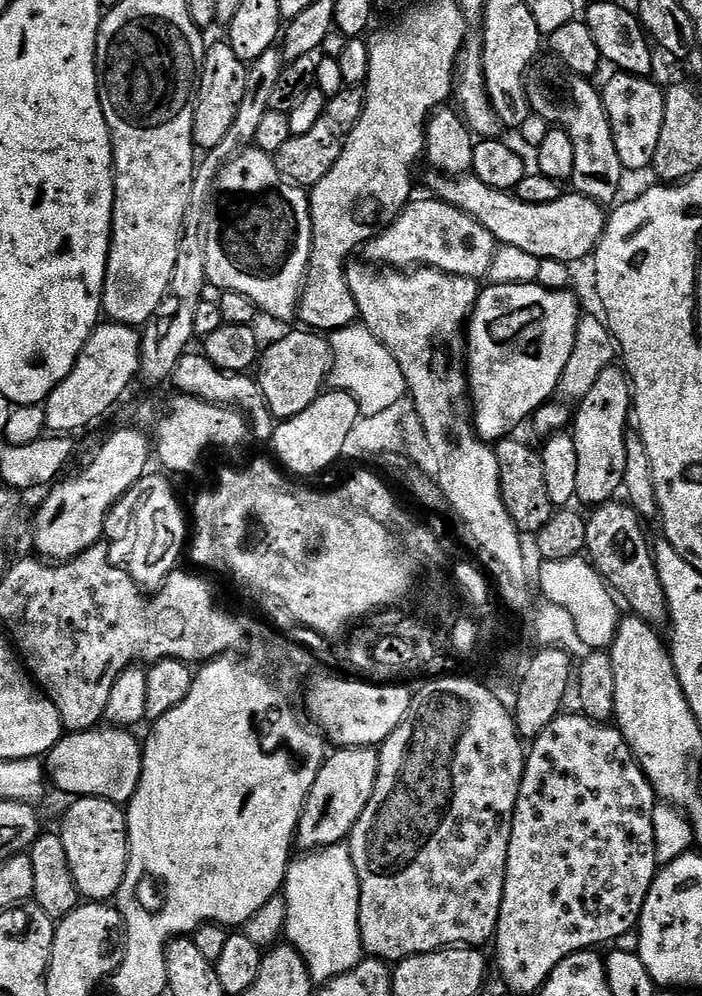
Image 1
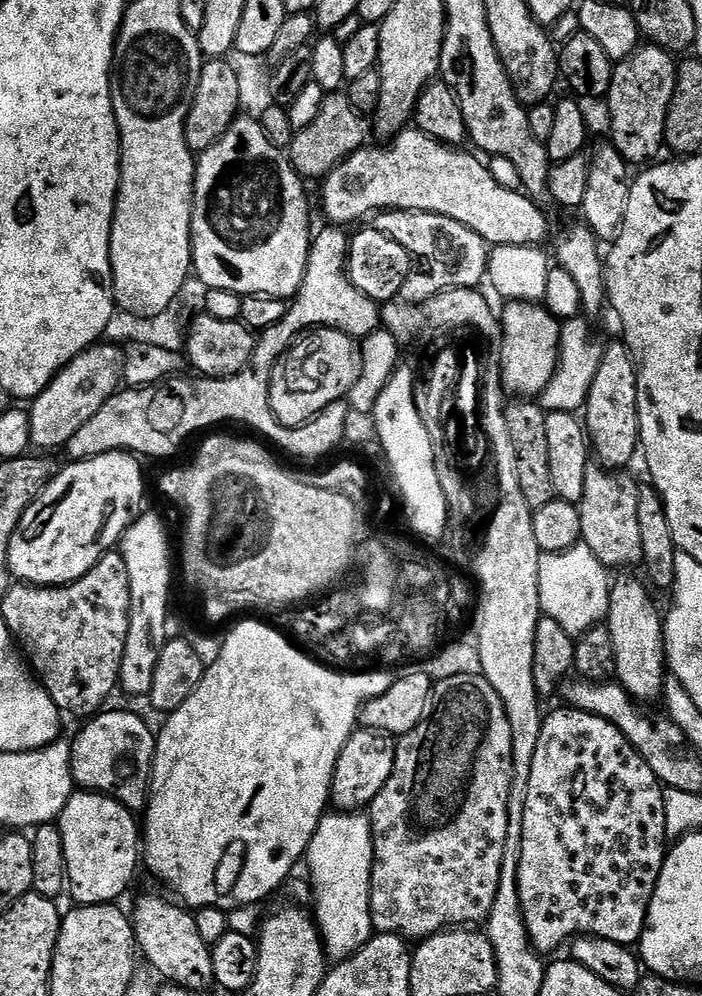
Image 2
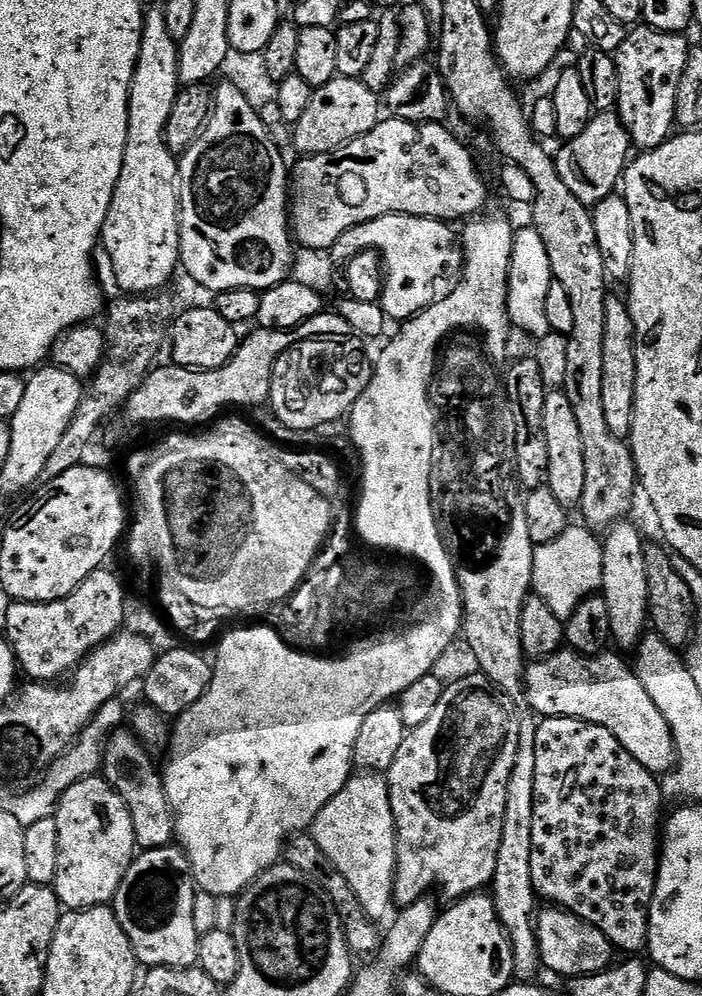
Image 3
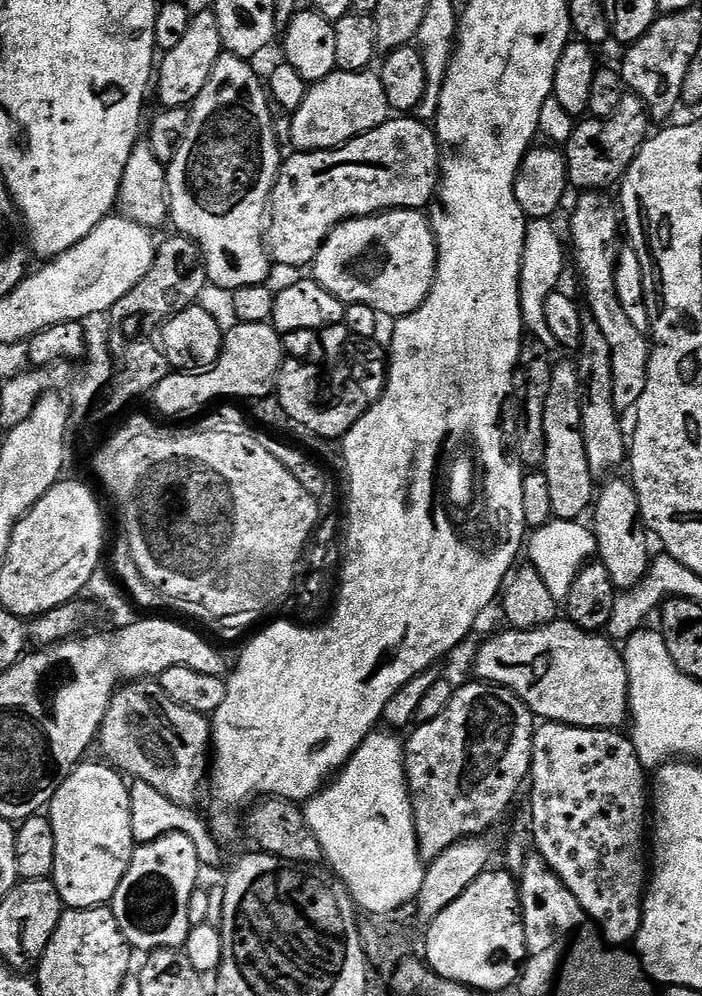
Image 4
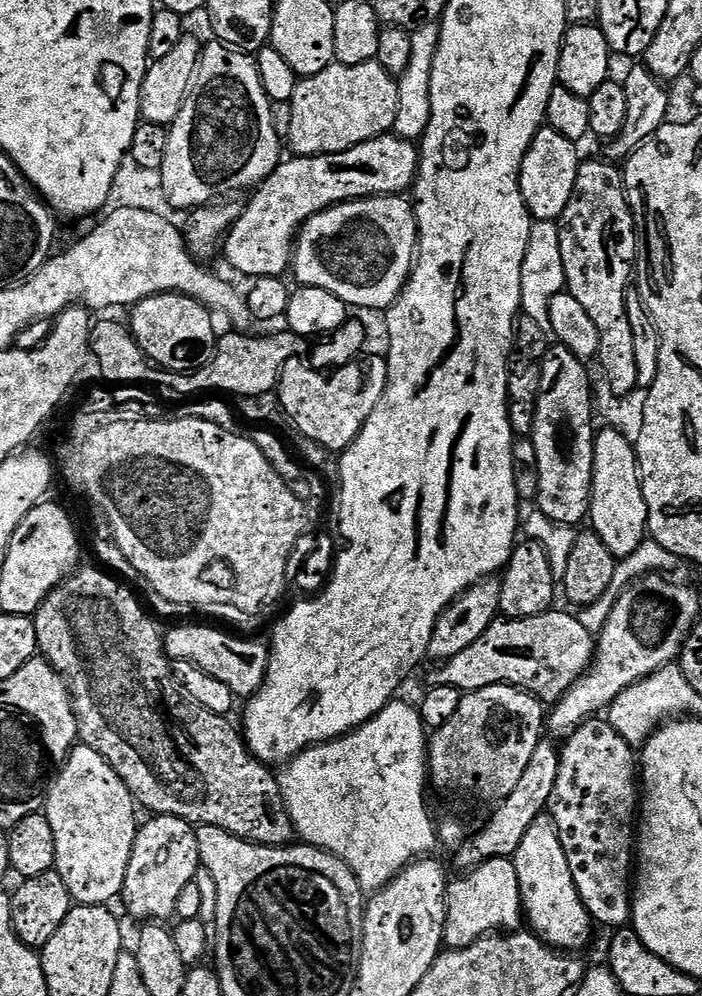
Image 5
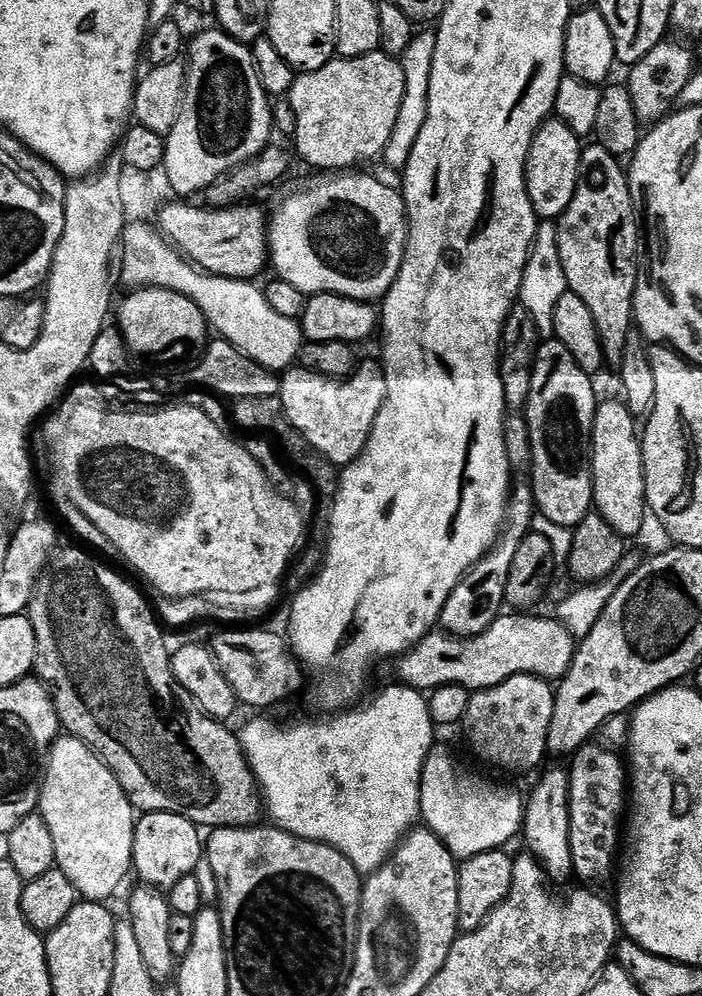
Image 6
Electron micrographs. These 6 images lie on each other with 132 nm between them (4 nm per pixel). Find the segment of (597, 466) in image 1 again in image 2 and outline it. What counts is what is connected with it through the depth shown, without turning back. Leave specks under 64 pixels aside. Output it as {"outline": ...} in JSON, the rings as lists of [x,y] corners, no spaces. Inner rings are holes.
{"outline":[[[617,342],[603,349],[600,365],[597,373],[594,374],[593,384],[589,388],[586,411],[583,413],[582,420],[586,425],[586,431],[590,441],[590,448],[596,452],[599,463],[612,470],[627,469],[627,464],[632,459],[637,459],[638,445],[640,442],[640,420],[636,416],[636,403],[638,402],[638,390],[636,389],[636,361],[627,344]]]}

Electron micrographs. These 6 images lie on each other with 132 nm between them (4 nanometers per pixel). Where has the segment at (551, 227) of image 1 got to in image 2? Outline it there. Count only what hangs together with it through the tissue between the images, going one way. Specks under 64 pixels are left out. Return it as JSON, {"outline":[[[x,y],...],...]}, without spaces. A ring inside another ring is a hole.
{"outline":[[[409,126],[397,136],[387,141],[385,148],[365,146],[353,156],[347,156],[333,172],[323,177],[324,212],[331,223],[336,226],[349,226],[364,215],[379,213],[381,210],[399,210],[402,212],[429,212],[442,214],[454,222],[462,222],[474,234],[478,234],[489,246],[505,244],[506,246],[543,245],[548,236],[548,216],[540,209],[541,205],[523,191],[506,190],[494,182],[487,163],[479,155],[471,156],[460,152],[459,147],[442,144],[431,140],[427,134],[415,126]]]}

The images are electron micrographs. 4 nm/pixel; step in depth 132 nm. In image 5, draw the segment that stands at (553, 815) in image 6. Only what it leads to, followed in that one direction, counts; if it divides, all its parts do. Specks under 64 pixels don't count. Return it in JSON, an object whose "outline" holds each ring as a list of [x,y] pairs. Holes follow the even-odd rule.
{"outline":[[[551,815],[534,818],[511,859],[514,870],[518,870],[522,912],[526,924],[528,920],[527,927],[549,948],[565,954],[579,953],[579,948],[586,947],[592,936],[594,921],[578,894],[578,886],[574,886],[574,874],[570,874],[570,862],[566,862],[566,850],[562,850],[558,826],[554,826]]]}

